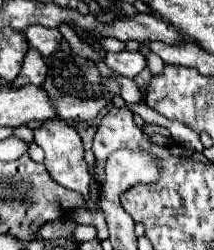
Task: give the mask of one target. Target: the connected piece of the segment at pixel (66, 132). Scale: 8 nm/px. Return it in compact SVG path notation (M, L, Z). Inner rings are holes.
M55 119L55 121L47 121L43 123L41 127L35 129L35 143L45 151L45 167L49 171L49 175L63 187L67 189L73 189L73 191L79 191L81 195L87 195L89 193L89 169L87 169L87 163L83 159L83 143L81 143L81 137L79 133L67 125L65 121L61 119Z

